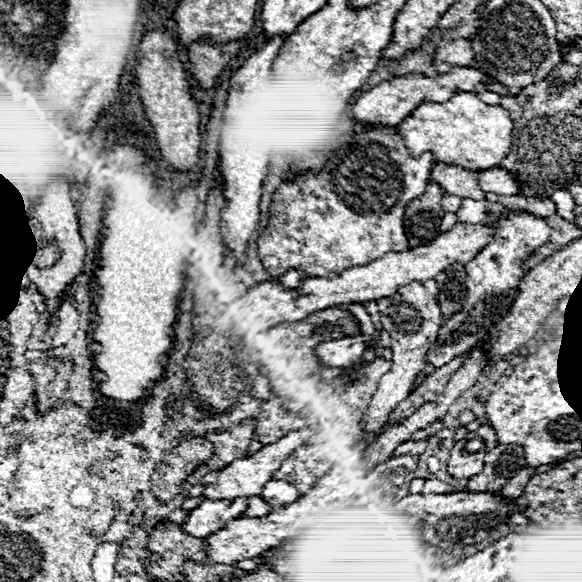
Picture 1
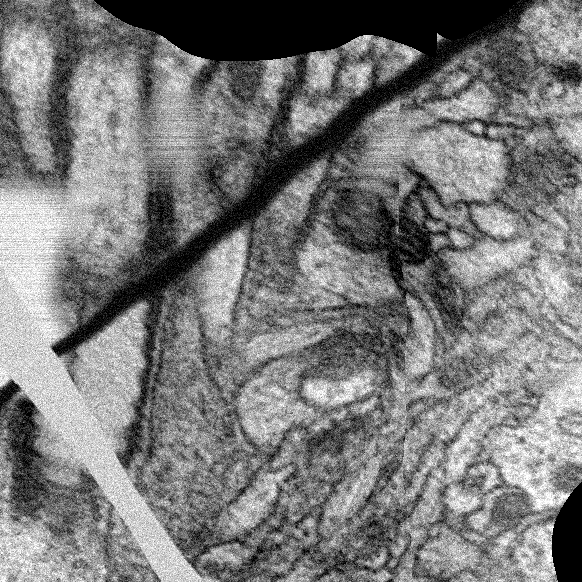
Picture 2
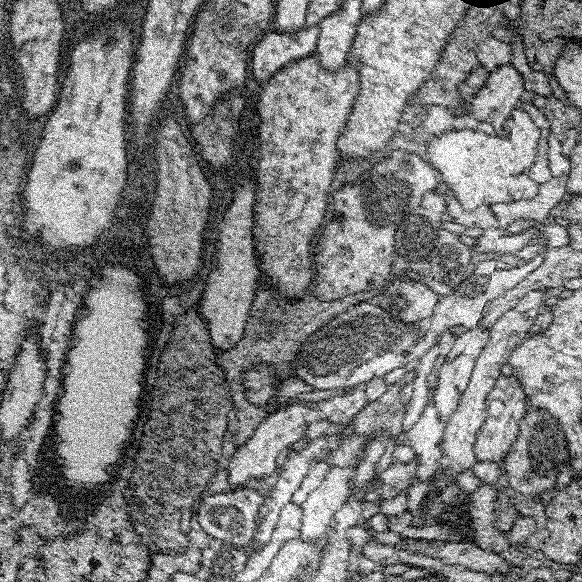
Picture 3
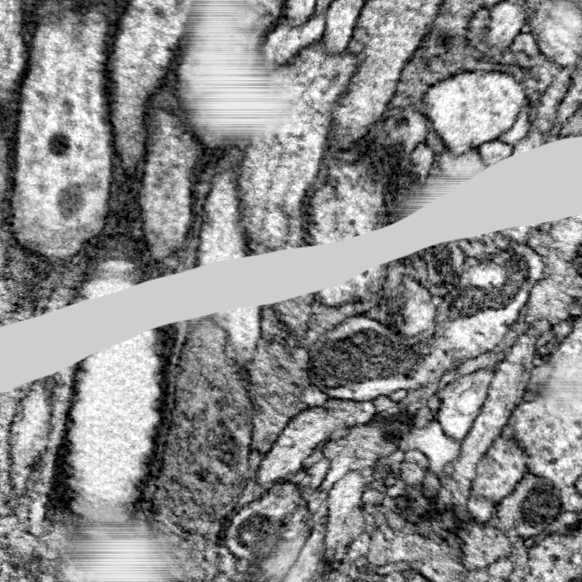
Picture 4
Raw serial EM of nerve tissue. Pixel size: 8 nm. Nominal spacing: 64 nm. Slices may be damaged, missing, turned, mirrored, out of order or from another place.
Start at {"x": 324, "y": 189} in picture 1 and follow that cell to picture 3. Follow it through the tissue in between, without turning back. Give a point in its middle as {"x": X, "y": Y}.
{"x": 356, "y": 252}

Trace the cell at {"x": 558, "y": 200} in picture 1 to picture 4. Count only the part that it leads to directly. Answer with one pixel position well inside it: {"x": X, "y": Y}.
{"x": 495, "y": 155}

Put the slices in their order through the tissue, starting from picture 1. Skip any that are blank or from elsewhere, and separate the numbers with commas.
1, 2, 3, 4

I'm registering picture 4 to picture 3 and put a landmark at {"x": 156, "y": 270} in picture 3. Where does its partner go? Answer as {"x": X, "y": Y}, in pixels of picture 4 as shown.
{"x": 152, "y": 231}

